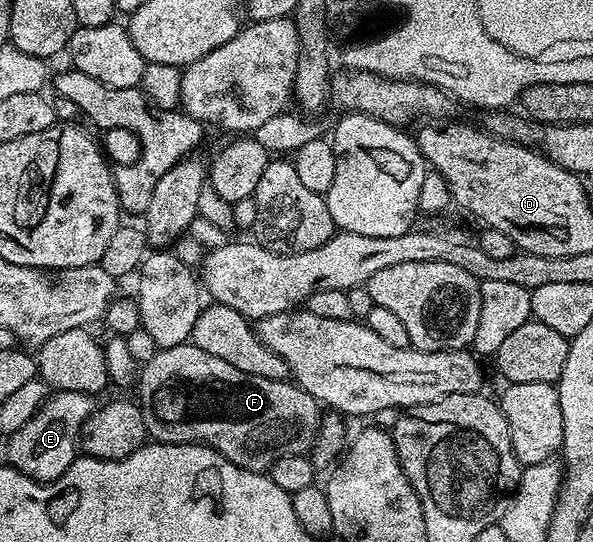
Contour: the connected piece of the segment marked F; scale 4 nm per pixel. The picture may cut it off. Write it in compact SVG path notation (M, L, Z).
M191 344L157 349L156 354L148 361L143 363L142 369L138 374L138 387L140 386L140 398L138 405L144 417L144 428L149 439L158 442L198 442L201 446L209 446L212 450L217 450L226 460L230 460L238 468L243 470L259 470L266 472L274 464L274 460L282 460L282 456L307 455L316 443L316 433L320 431L320 420L322 417L322 407L315 398L306 393L295 381L285 380L266 380L262 376L250 376L246 372L238 372L226 360L218 360L218 356L210 356L210 352L202 352L202 348Z

